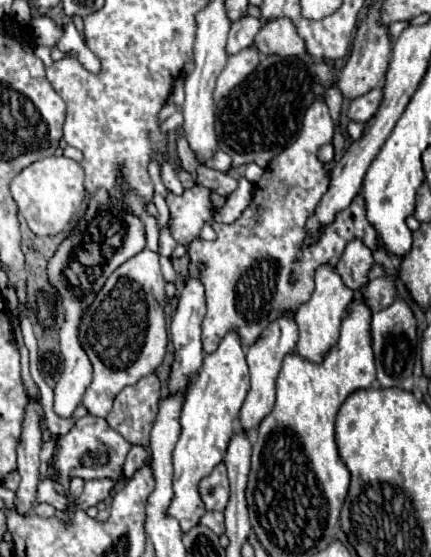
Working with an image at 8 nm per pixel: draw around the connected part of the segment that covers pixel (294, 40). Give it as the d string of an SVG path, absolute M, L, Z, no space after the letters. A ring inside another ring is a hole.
M269 20L255 36L255 48L263 54L299 56L305 52L303 40L297 36L291 20Z

